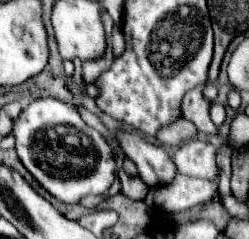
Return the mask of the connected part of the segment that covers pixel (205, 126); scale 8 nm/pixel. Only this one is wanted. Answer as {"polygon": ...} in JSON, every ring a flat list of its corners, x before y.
{"polygon":[[195,86,191,92,185,94,185,100,183,100,183,106,181,106,183,118,189,118,199,128,201,134,217,136,219,128,209,118,209,106,211,106,211,102,205,100,203,86]]}

